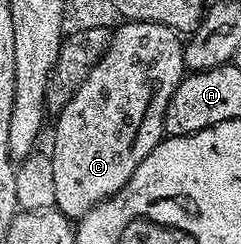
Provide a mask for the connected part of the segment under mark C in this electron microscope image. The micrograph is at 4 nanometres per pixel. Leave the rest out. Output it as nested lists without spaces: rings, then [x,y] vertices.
[[[127,20],[122,25],[116,34],[110,35],[107,50],[54,119],[55,135],[52,136],[49,147],[57,191],[54,209],[72,220],[82,218],[98,202],[113,197],[126,184],[129,176],[133,176],[137,164],[141,164],[141,160],[145,160],[145,156],[149,156],[149,152],[153,152],[153,148],[157,148],[157,144],[163,141],[163,121],[169,100],[185,76],[185,42],[180,31],[156,22]]]

